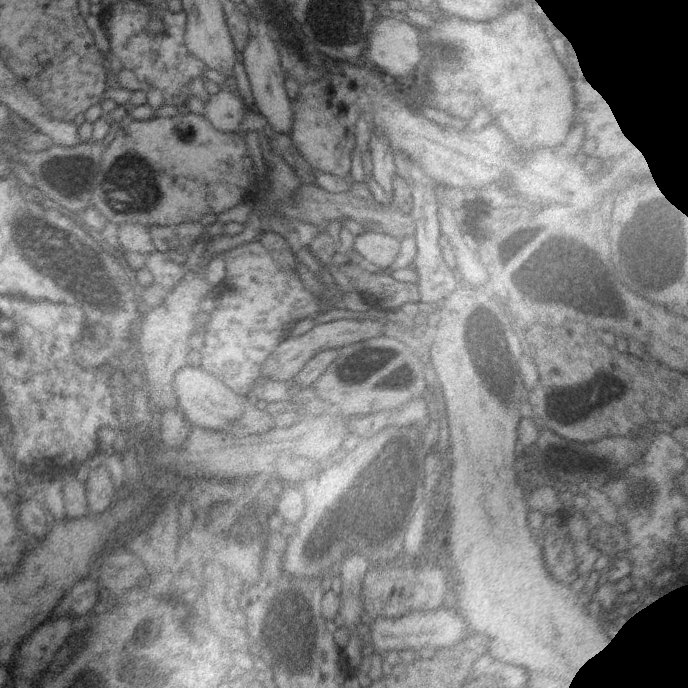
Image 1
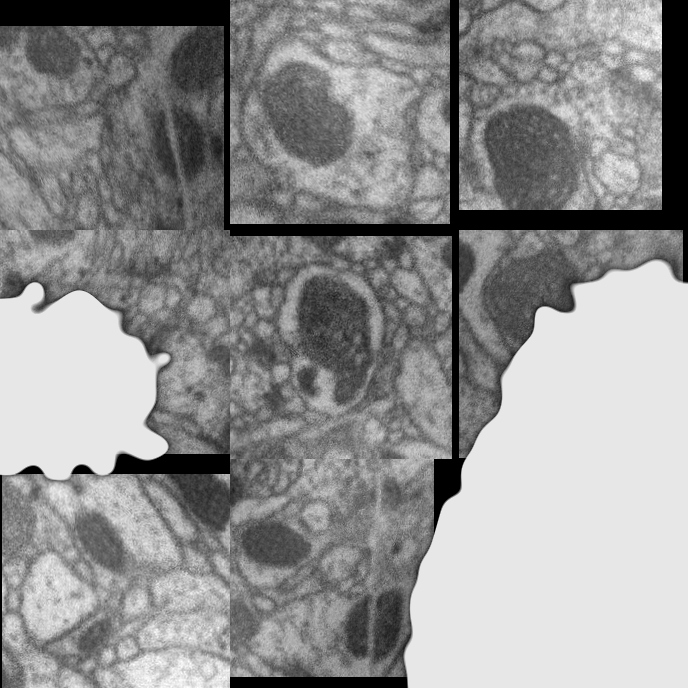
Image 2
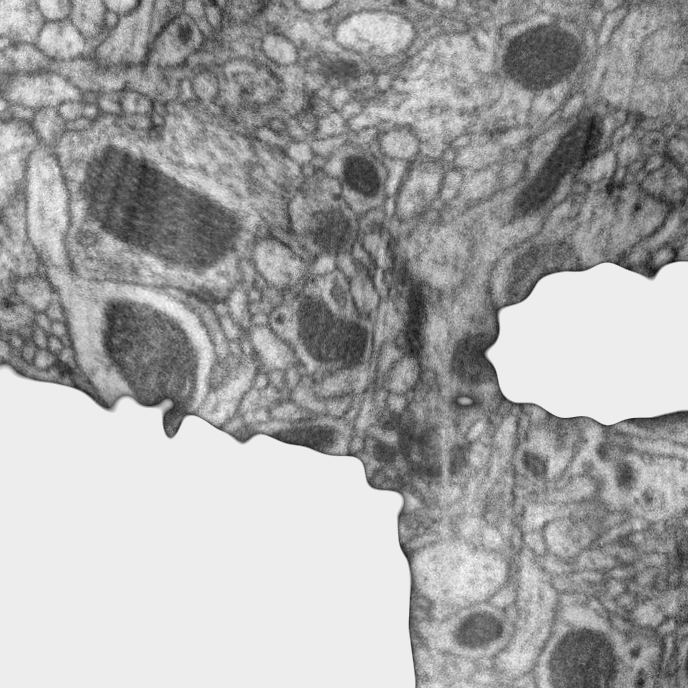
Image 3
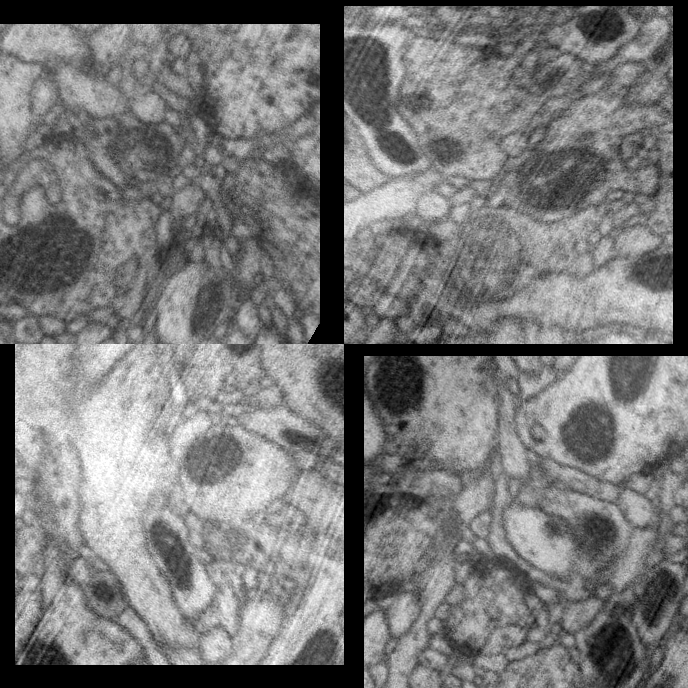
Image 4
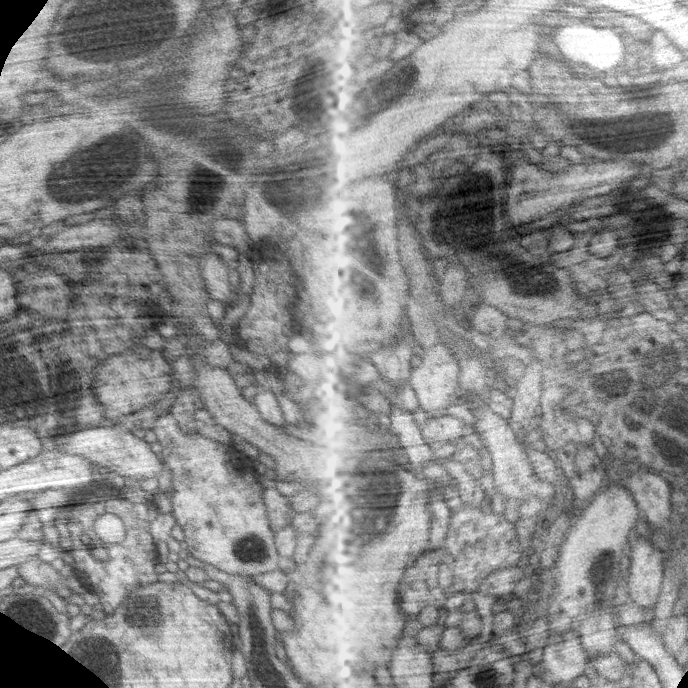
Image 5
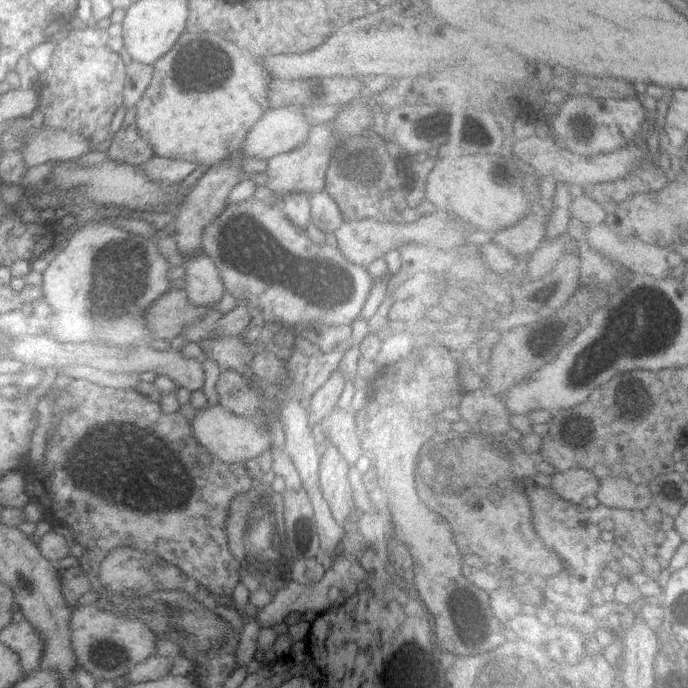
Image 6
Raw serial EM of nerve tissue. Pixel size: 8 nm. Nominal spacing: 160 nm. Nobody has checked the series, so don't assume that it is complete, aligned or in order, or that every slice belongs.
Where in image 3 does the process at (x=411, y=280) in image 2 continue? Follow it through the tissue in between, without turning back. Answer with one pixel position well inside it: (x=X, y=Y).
(x=273, y=354)

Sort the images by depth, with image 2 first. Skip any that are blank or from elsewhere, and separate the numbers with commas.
2, 3, 6, 4, 1, 5

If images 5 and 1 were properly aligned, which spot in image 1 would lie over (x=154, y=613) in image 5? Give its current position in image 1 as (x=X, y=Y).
(x=83, y=64)

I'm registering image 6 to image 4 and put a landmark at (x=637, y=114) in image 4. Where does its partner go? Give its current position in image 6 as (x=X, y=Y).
(x=621, y=558)

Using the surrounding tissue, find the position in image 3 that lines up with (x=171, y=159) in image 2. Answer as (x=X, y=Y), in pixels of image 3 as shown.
(x=438, y=444)

